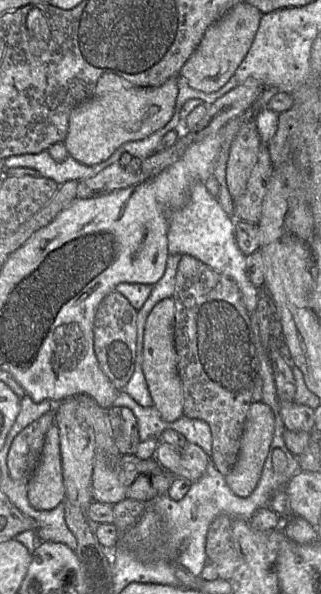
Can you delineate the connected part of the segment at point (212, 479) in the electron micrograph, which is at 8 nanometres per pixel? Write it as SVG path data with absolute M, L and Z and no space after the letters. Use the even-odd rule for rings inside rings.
M271 335L268 338L268 352L257 344L256 353L259 360L260 374L263 381L261 402L268 405L274 414L274 435L267 455L261 478L255 490L247 497L237 496L232 492L226 483L225 476L215 467L212 458L209 462L204 475L192 483L187 494L179 501L172 500L169 495L157 496L149 503L148 509L154 510L163 520L167 530L167 536L170 538L170 544L176 546L176 551L180 555L178 563L183 565L192 575L199 577L204 566L208 564L206 554L207 533L212 521L220 514L227 514L231 518L243 518L250 520L252 515L260 508L269 507L269 501L275 492L284 489L300 470L297 457L286 447L283 433L286 429L279 411L279 398L276 395L276 386L274 373L270 358ZM275 450L281 450L287 459L287 469L284 473L278 473L274 470L273 455ZM184 540L188 540L189 549L181 552L181 545Z

